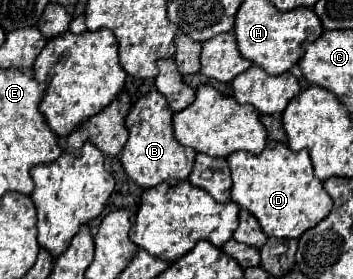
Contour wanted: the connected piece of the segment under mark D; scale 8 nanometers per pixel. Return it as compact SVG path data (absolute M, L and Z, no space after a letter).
M269 140L261 154L233 152L227 156L227 162L233 174L233 202L249 210L259 220L261 230L267 236L299 238L305 230L319 224L333 206L321 180L313 174L307 150L293 152L287 144Z

